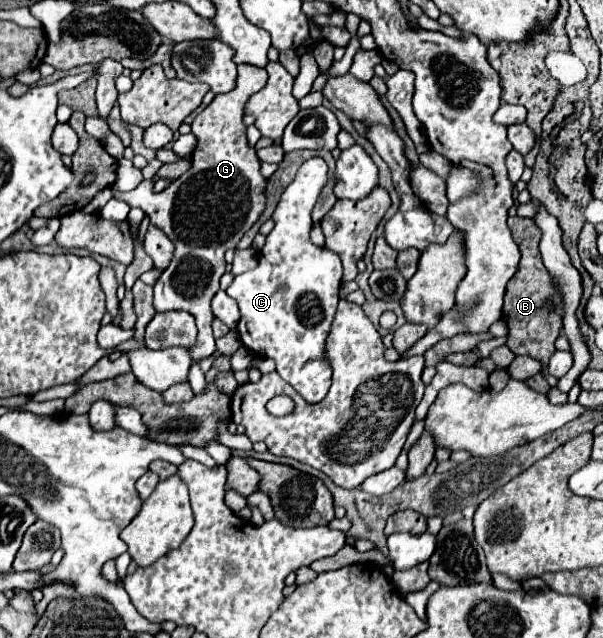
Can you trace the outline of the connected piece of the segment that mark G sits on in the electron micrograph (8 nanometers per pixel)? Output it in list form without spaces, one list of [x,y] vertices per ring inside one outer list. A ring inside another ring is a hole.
[[[248,63],[238,65],[236,87],[230,93],[216,95],[192,121],[192,131],[198,139],[192,153],[192,167],[168,189],[154,191],[152,179],[144,179],[132,191],[112,191],[114,197],[130,207],[140,207],[150,217],[150,225],[162,229],[176,247],[170,265],[154,285],[154,309],[184,309],[196,317],[200,339],[196,347],[190,349],[192,359],[204,359],[216,353],[210,301],[218,293],[218,281],[226,271],[224,253],[228,247],[238,245],[242,235],[256,223],[266,203],[266,179],[260,175],[256,149],[248,145],[246,125],[242,123],[248,97],[260,91],[266,85],[266,79],[266,69]],[[200,241],[214,241],[214,245],[204,245]]]

